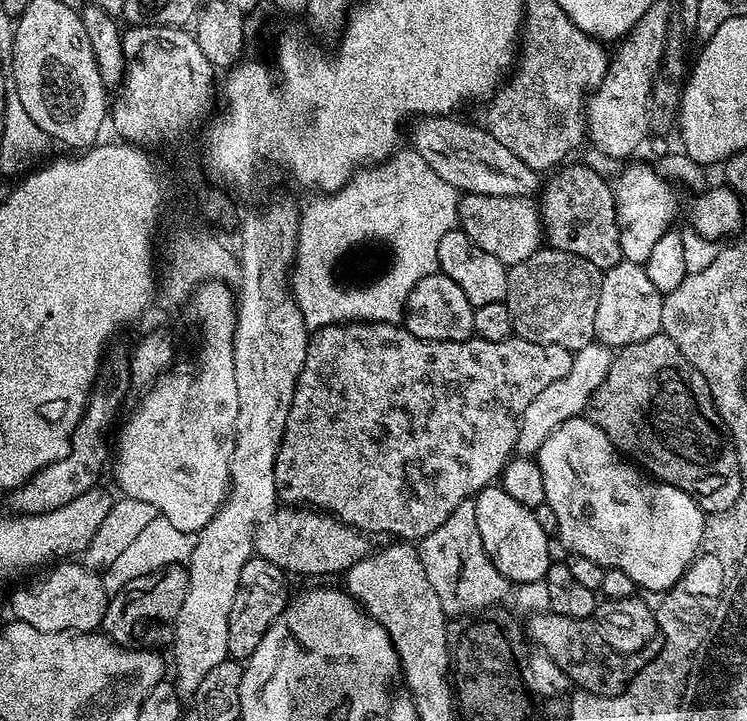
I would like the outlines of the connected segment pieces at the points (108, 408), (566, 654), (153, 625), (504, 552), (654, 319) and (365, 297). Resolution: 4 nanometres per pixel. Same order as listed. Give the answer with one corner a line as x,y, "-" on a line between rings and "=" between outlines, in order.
113,347
107,353
106,359
100,365
100,375
97,376
95,384
92,386
92,393
88,396
88,406
84,410
84,416
80,419
80,424
72,433
68,455
60,460
55,460
50,466
46,466
41,472
35,472
33,476
20,488
11,493
10,499
17,513
27,514
30,512
49,512
66,502
70,502
78,494
86,494
86,490
97,487
100,471
104,468
104,463
109,463
110,448
104,445
103,432
116,420
116,411
120,408
120,403
124,400
124,395
130,392
130,360
122,349
=
545,610
529,615
526,620
526,636
537,644
539,651
549,656
572,680
577,689
599,696
616,696
628,687
630,681
641,668
647,667
659,654
664,645
663,639
650,641
641,652
615,652
600,636
599,627
591,619
574,620
566,614
=
170,564
166,568
139,576
111,593
108,609
104,615
102,631
104,635
125,646
160,646
172,634
172,625
178,618
178,610
182,610
182,602
186,602
188,589
187,567
=
499,486
483,488
474,499
478,514
478,534
482,534
482,546
490,562
494,562
498,571
513,585
543,580
548,567
554,563
554,556
548,549
550,538
538,523
535,511
510,498
510,494
506,494
506,490
=
621,260
600,277
600,297
598,311
594,313
594,330
596,340
613,350
642,342
657,335
662,329
664,296
654,286
654,282
646,278
643,263
631,264
630,260
=
397,150
382,164
369,166
351,176
336,192
317,195
308,205
303,205
300,214
300,229
298,230
298,246
296,247
296,262
290,273
290,291
296,301
298,310
302,314
309,329
325,328
331,324
350,324
353,322
375,322
377,324
400,324
404,319
404,307
408,301
410,290
422,282
430,273
440,267
438,262
438,242
442,242
442,234
457,227
460,215
461,193
454,186
430,168
429,163
413,150

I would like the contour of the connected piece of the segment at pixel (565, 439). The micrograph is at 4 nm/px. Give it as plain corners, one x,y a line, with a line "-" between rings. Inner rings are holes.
587,415
562,422
562,426
542,442
534,459
539,462
546,482
546,502
550,510
558,514
558,540
569,548
567,551
571,555
590,558
590,562
598,562
598,566
604,569
622,570
622,574
630,574
630,578
634,578
637,589
649,588
657,594
667,592
684,577
704,542
706,514
694,497
663,484
625,459

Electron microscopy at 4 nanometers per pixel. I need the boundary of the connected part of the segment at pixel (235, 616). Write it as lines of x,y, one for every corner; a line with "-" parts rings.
253,554
242,566
242,578
238,582
238,594
234,594
234,606
230,606
230,642
228,655
231,659
247,662
258,650
258,642
270,630
270,626
282,614
290,599
289,577
274,562
266,562
261,556

